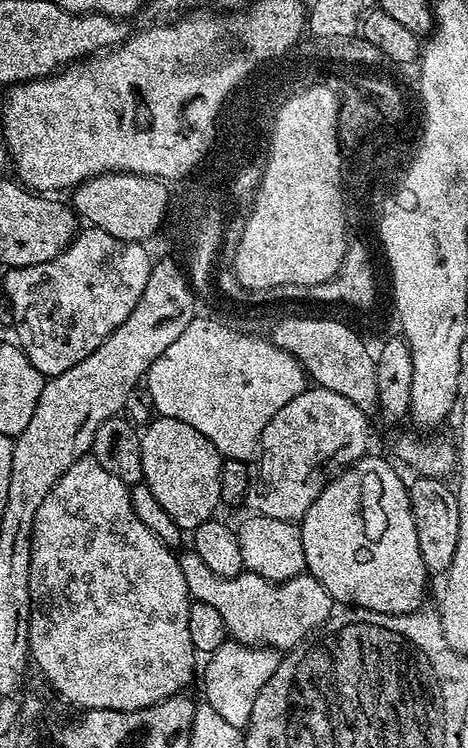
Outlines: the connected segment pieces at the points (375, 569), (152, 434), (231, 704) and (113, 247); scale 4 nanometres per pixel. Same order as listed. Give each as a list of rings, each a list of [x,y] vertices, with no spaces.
[[[369,454],[356,461],[351,468],[345,468],[336,479],[330,481],[318,494],[318,498],[306,510],[303,520],[299,521],[298,527],[302,534],[302,550],[306,554],[307,575],[322,582],[322,586],[331,594],[333,601],[340,606],[351,606],[353,608],[369,608],[375,612],[389,612],[390,614],[402,614],[403,612],[415,612],[421,607],[424,600],[424,587],[428,584],[430,573],[422,562],[422,550],[418,550],[418,530],[414,526],[414,514],[412,503],[408,497],[409,485],[392,469],[391,459],[383,460],[380,456]]]
[[[157,415],[156,420],[148,424],[148,429],[140,432],[140,453],[142,454],[142,481],[146,486],[150,486],[154,499],[174,518],[174,522],[182,530],[194,530],[202,526],[202,522],[213,519],[217,515],[216,508],[221,507],[220,502],[220,466],[222,457],[220,451],[194,426],[190,426],[187,420],[178,418],[166,418]]]
[[[231,638],[225,640],[216,652],[207,657],[203,699],[223,720],[240,729],[247,729],[250,710],[254,710],[254,698],[258,698],[258,690],[262,690],[262,686],[270,682],[270,674],[278,670],[281,659],[279,651],[267,646],[239,644]]]
[[[88,226],[77,231],[68,248],[54,258],[34,266],[5,271],[4,292],[8,295],[12,320],[16,323],[15,339],[33,369],[47,378],[70,370],[70,366],[78,366],[82,358],[90,358],[90,354],[94,354],[94,350],[98,350],[98,346],[102,346],[102,342],[106,342],[106,338],[130,318],[130,310],[138,306],[138,298],[142,298],[142,290],[146,290],[146,278],[150,278],[153,265],[144,248],[147,247],[143,243],[114,238],[114,234],[106,234],[106,230]]]

